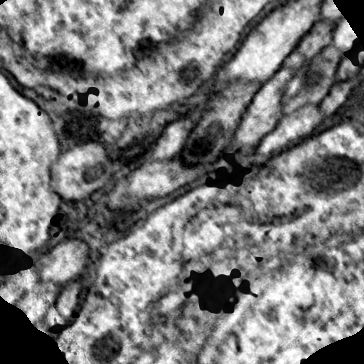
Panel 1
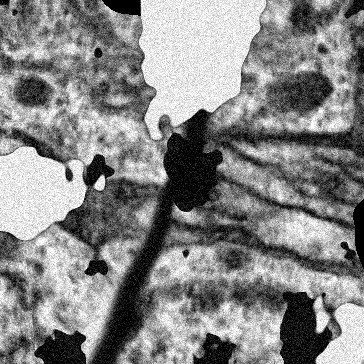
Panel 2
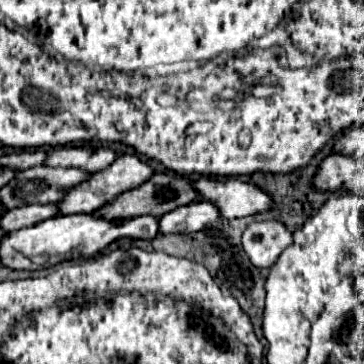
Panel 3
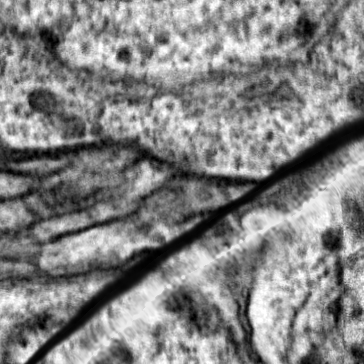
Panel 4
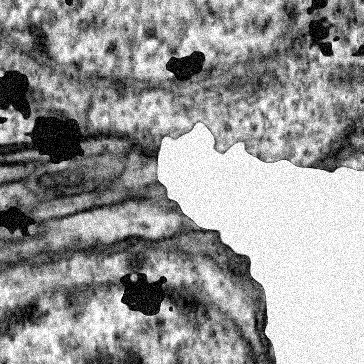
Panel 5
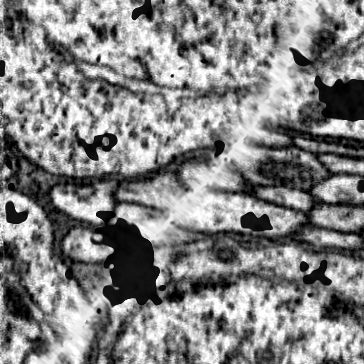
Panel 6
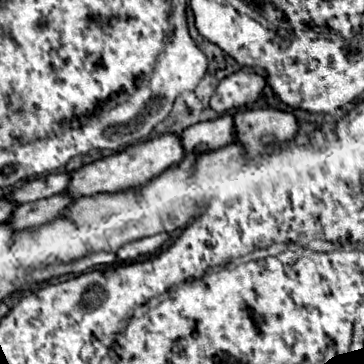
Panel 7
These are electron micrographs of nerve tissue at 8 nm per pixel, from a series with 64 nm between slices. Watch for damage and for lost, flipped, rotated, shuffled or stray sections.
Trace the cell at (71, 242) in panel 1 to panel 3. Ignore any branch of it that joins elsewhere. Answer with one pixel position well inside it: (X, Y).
(336, 173)

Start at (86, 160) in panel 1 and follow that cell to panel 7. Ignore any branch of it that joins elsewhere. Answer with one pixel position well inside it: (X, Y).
(239, 89)

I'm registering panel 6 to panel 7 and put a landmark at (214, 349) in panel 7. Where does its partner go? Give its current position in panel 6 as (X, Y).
(228, 23)

